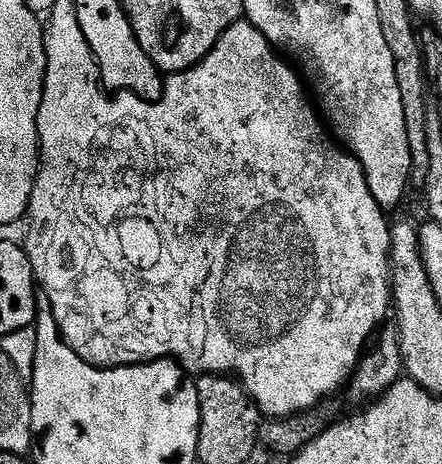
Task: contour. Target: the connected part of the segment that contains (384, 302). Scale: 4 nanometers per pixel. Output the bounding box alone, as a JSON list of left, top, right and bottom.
[24,19,392,421]

